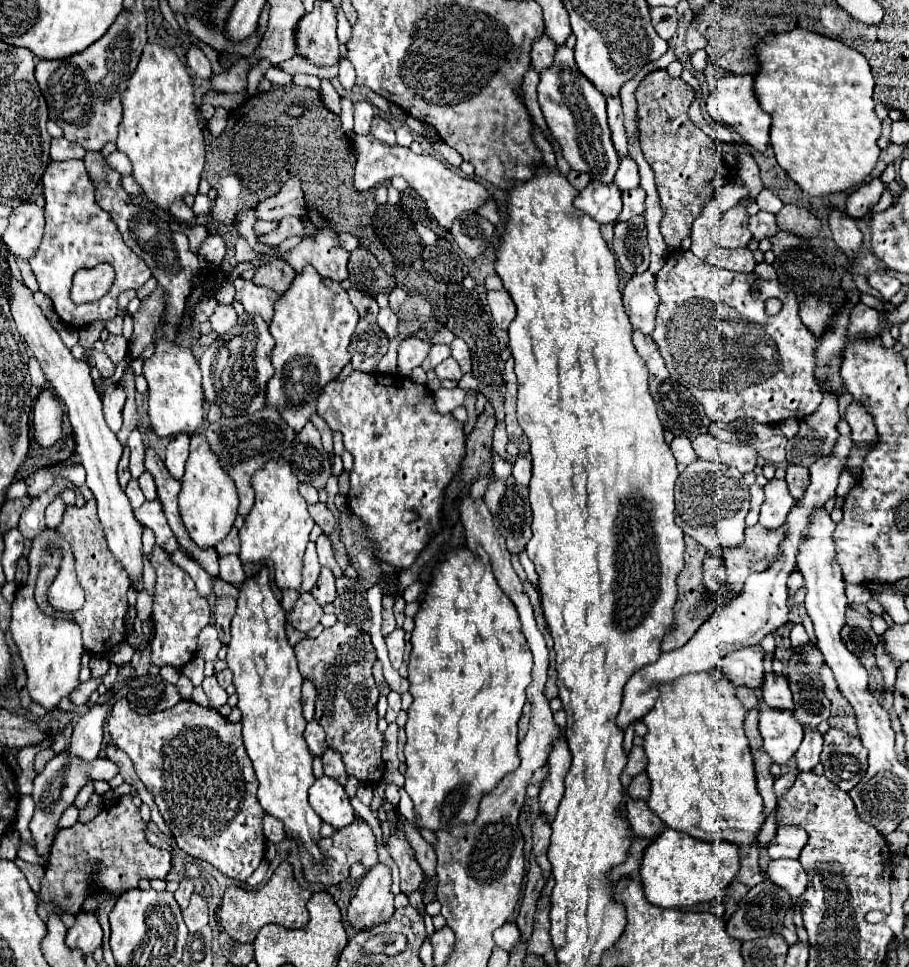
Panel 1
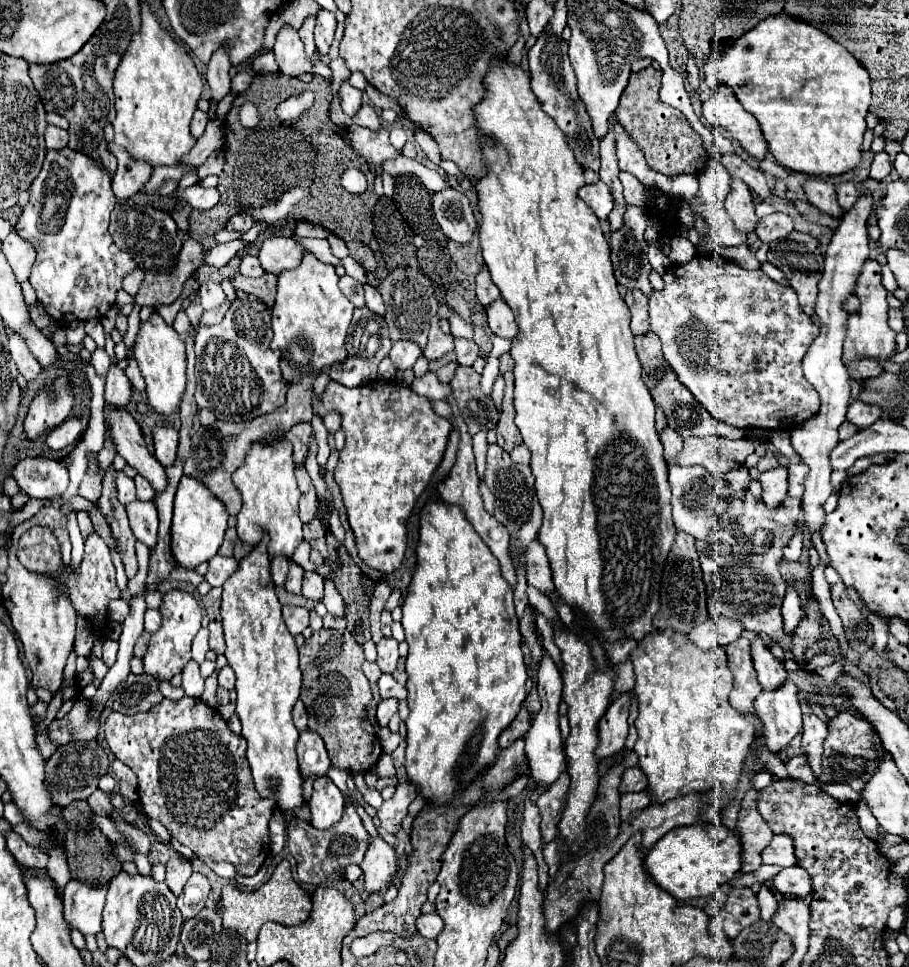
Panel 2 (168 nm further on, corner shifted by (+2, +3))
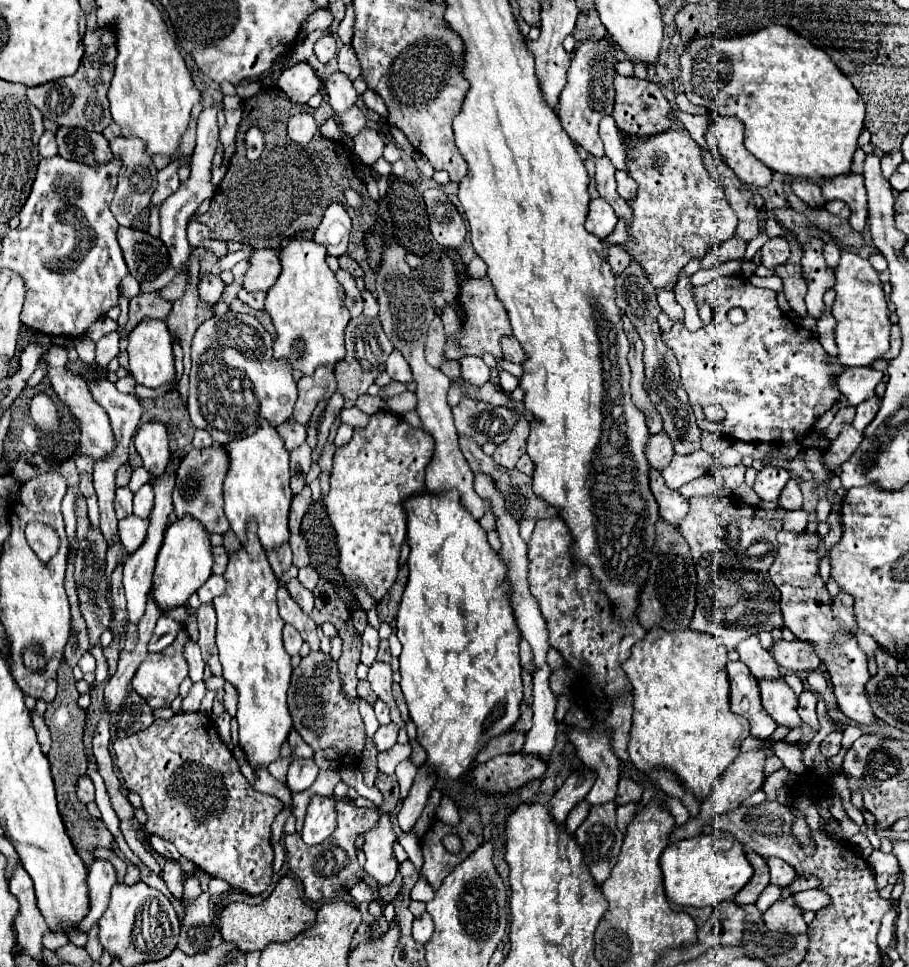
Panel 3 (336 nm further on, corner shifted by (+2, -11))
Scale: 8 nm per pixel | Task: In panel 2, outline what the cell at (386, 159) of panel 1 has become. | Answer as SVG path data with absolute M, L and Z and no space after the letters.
M351 124L349 126L349 140L351 140L353 150L361 158L365 158L369 164L381 166L387 160L395 160L399 154L393 148L393 144L389 142L389 132L385 128L381 128L379 132L373 132L363 126Z

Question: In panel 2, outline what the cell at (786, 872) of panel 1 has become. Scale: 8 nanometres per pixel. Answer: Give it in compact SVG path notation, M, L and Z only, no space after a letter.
M789 866L771 880L771 886L785 896L803 898L811 892L811 878L801 866Z

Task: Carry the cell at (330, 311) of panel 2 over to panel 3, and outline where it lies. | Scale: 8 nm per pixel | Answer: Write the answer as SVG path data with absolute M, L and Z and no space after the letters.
M287 240L279 252L281 276L267 290L265 312L277 330L273 344L275 356L289 360L299 376L313 372L319 364L337 364L345 356L343 332L351 316L345 308L345 290L325 264L325 256L325 246L313 240Z

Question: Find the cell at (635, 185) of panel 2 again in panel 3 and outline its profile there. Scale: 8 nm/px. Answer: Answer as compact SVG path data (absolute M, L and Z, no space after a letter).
M617 170L615 172L615 180L617 180L617 192L619 192L619 196L623 200L631 200L637 194L637 184L635 184L635 180L627 172Z

